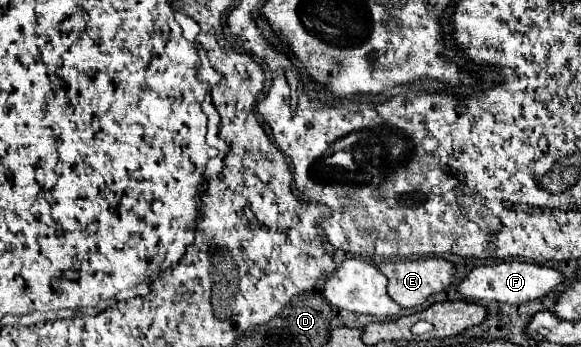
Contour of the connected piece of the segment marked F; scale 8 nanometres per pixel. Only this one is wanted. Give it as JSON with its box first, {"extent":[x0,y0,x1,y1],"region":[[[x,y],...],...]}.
{"extent":[457,261,563,303],"region":[[[505,261],[501,265],[485,265],[475,267],[461,279],[457,285],[457,293],[465,299],[481,299],[481,301],[501,301],[501,303],[527,303],[535,301],[549,291],[553,291],[563,281],[563,275],[551,267],[535,265],[527,261]]]}

